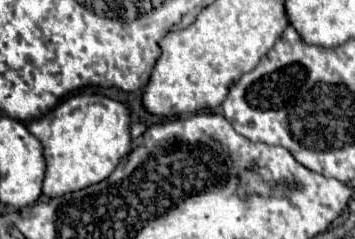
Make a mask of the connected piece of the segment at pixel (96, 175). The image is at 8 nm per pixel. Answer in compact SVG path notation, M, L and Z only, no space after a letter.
M72 94L66 100L62 100L54 110L44 114L42 118L30 122L28 130L42 142L44 146L44 156L46 156L46 178L44 178L44 196L54 198L54 196L64 196L66 192L76 192L82 190L90 184L98 184L114 172L118 162L130 152L130 108L124 102L112 100L104 94Z

